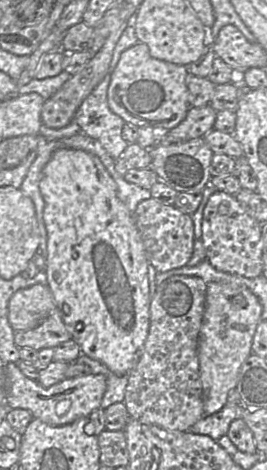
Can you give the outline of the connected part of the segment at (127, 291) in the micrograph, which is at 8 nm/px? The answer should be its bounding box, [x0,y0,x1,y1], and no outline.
[39,148,150,375]

